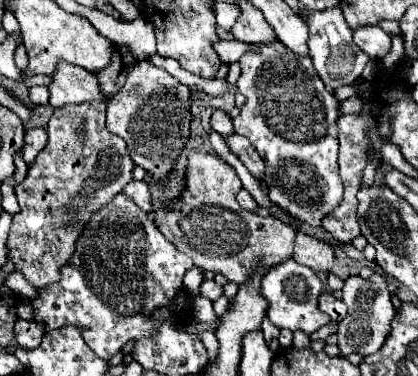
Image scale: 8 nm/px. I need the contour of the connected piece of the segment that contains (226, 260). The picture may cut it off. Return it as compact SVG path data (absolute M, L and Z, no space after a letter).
M193 152L187 164L187 190L183 198L173 210L155 212L157 228L179 252L187 254L197 268L223 274L235 284L243 284L251 276L257 260L271 266L291 258L295 238L295 230L289 224L273 216L263 218L245 212L235 200L241 188L241 180L229 164L205 152Z

